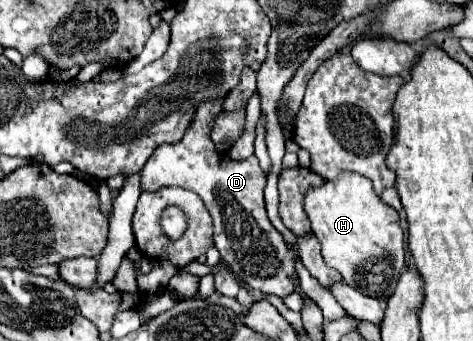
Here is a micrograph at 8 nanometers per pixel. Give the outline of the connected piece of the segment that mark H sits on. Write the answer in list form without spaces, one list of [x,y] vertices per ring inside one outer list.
[[[343,172],[339,180],[327,180],[323,186],[309,188],[303,202],[327,266],[335,268],[351,288],[387,300],[405,266],[399,212],[375,194],[371,180],[353,172]]]

